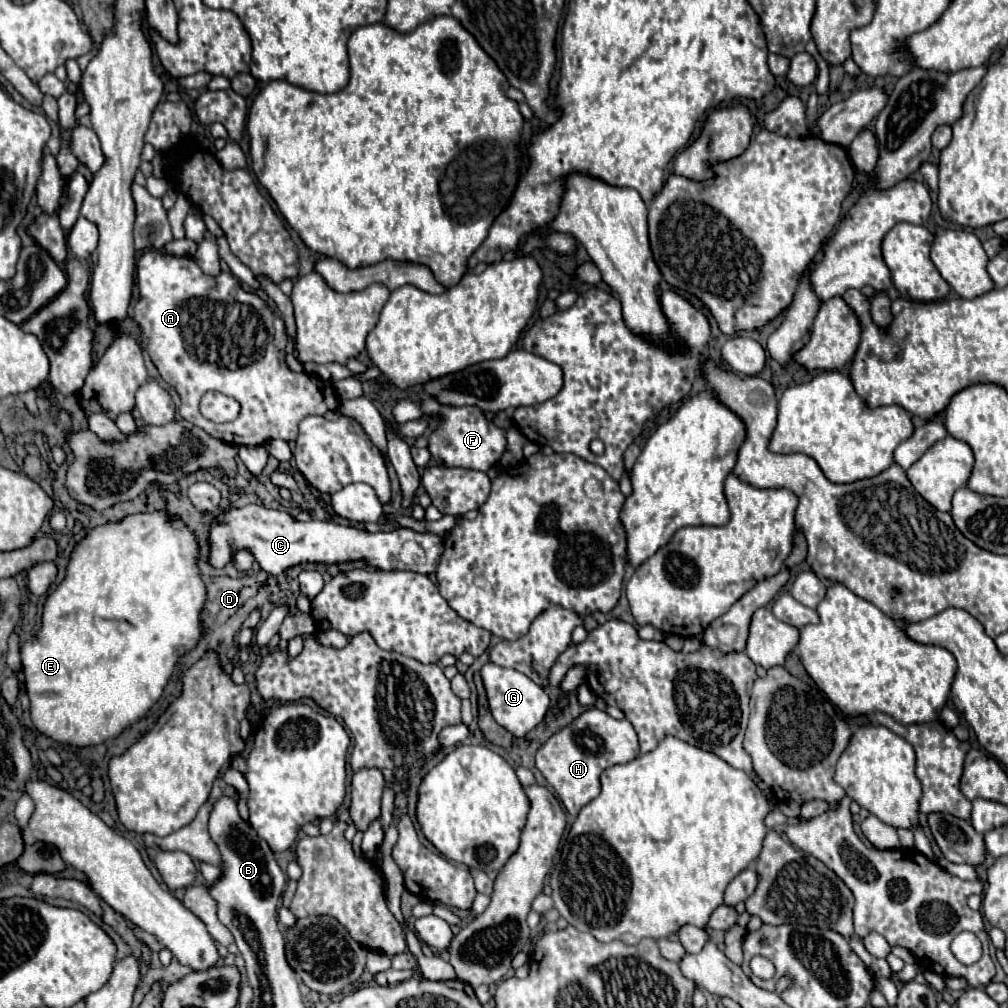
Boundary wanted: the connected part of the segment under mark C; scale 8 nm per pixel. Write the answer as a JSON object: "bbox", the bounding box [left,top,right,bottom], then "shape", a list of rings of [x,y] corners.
{"bbox":[208,505,444,575],"shape":[[[244,505],[240,509],[228,507],[212,519],[208,563],[214,569],[222,569],[240,549],[250,551],[260,569],[270,575],[280,575],[302,563],[336,565],[352,561],[364,561],[380,571],[414,571],[422,575],[432,575],[436,573],[436,565],[440,563],[440,553],[444,553],[444,543],[434,533],[418,533],[408,527],[372,533],[362,527],[316,519],[302,523],[286,511],[266,509],[262,505]]]}

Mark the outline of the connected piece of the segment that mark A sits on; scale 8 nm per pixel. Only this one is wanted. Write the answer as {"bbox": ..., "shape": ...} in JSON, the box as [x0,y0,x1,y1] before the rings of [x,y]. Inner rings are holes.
{"bbox":[134,251,336,445],"shape":[[[148,251],[148,253],[142,253],[138,263],[136,263],[136,283],[138,283],[138,291],[140,291],[140,301],[134,305],[134,321],[140,325],[142,329],[142,335],[146,339],[146,353],[150,355],[152,363],[156,365],[160,377],[178,391],[180,399],[182,399],[182,407],[180,407],[180,415],[198,425],[200,429],[204,429],[208,435],[220,439],[220,441],[226,441],[230,445],[262,445],[262,443],[268,443],[272,439],[282,439],[282,441],[296,441],[298,437],[298,423],[308,417],[308,415],[326,415],[330,409],[334,409],[336,405],[330,405],[328,401],[328,393],[326,393],[326,383],[320,381],[318,377],[312,377],[308,373],[292,373],[288,371],[288,367],[284,365],[284,345],[286,345],[286,327],[284,327],[284,321],[264,303],[264,299],[260,299],[256,293],[250,293],[250,291],[244,291],[242,285],[238,283],[238,279],[232,275],[232,273],[220,273],[220,275],[206,275],[198,263],[192,259],[192,257],[174,257],[174,255],[166,255],[166,253],[160,253],[160,251]],[[208,391],[220,391],[224,395],[230,395],[234,397],[238,403],[240,403],[240,415],[238,419],[234,419],[232,423],[224,423],[224,425],[218,425],[218,423],[212,423],[208,421],[206,417],[202,417],[198,405],[200,405],[200,397]]]}

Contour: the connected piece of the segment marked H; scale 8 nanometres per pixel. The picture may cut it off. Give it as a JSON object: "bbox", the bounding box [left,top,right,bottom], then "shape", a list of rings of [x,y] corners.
{"bbox":[536,707,638,817],"shape":[[[590,707],[538,749],[536,767],[546,777],[556,797],[560,797],[566,811],[576,817],[578,811],[600,793],[602,771],[612,765],[634,761],[638,755],[638,737],[632,723],[628,719],[612,719],[608,713]]]}

